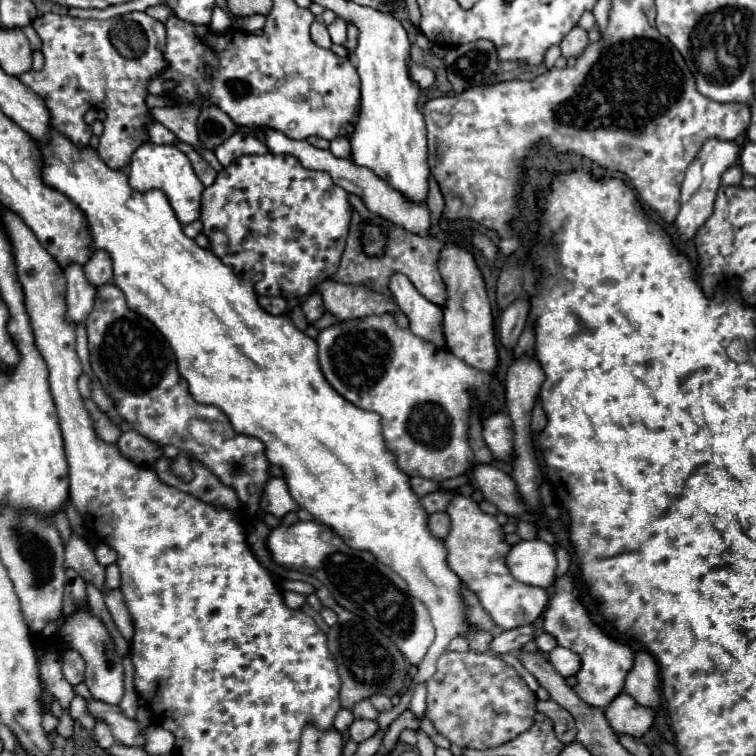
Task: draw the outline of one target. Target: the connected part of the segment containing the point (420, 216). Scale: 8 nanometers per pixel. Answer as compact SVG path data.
M266 130L266 146L268 146L268 150L272 154L292 154L292 156L296 156L302 162L302 166L308 168L308 170L324 170L324 172L328 172L332 176L334 184L342 186L346 192L352 192L352 194L360 196L362 202L366 204L366 208L374 216L380 216L380 218L392 222L396 226L402 226L408 232L414 232L414 234L420 234L420 236L428 236L428 228L430 228L430 212L428 212L428 206L426 204L422 204L422 206L410 204L400 192L396 192L394 188L390 188L372 170L356 166L350 158L338 158L330 150L314 148L306 140L292 140L292 138L284 136L278 130Z

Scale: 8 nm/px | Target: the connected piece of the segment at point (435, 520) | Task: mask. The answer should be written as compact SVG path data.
M434 512L428 516L428 530L436 538L446 538L450 532L450 518L446 512Z

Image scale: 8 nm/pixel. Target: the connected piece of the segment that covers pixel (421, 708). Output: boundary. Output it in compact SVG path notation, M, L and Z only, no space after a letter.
M420 684L420 686L416 688L416 692L414 692L412 702L410 702L408 708L410 708L418 718L422 718L422 714L426 712L426 686L424 686L424 684Z

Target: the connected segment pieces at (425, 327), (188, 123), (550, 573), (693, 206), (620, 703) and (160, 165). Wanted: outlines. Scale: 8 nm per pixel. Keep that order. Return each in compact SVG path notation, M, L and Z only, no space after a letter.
M402 274L392 276L390 290L398 308L408 316L410 330L418 338L432 342L436 348L446 348L446 338L442 332L442 308L426 300Z
M192 104L192 106L170 106L170 108L152 108L148 112L148 116L156 122L162 122L170 132L174 132L180 140L188 142L190 146L194 146L218 172L222 170L220 162L216 160L216 156L210 150L202 150L200 142L198 142L198 132L196 132L196 118L198 118L200 106Z
M538 538L520 540L518 544L514 544L506 554L506 564L512 576L524 584L548 588L554 582L554 548Z
M710 138L704 142L704 146L700 148L698 156L690 162L688 170L686 170L686 178L682 182L682 206L680 212L676 216L676 230L680 234L680 238L688 240L696 234L696 230L706 222L706 218L712 214L714 208L714 200L716 200L716 192L720 188L722 182L722 174L736 164L738 160L738 152L740 146L734 140L718 140L718 138Z
M624 692L604 710L604 714L616 734L630 734L634 738L642 738L654 720L654 710L638 706Z
M152 142L142 144L132 154L128 178L130 178L130 186L134 190L140 190L140 192L152 190L152 188L162 190L168 196L168 202L170 202L176 218L180 220L180 224L190 224L190 222L198 220L198 216L200 216L200 194L204 190L204 184L194 174L188 156L184 152L180 152L176 146L152 144Z

